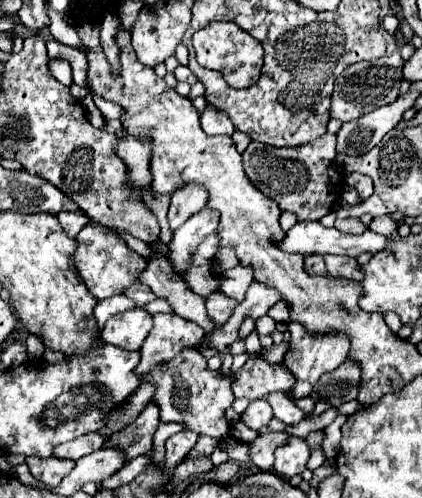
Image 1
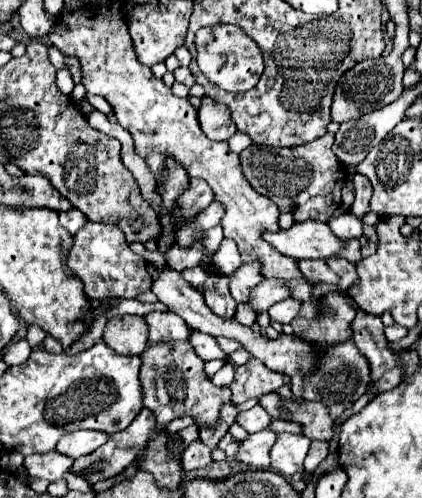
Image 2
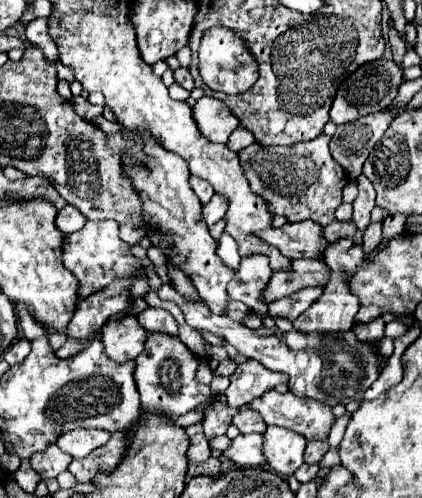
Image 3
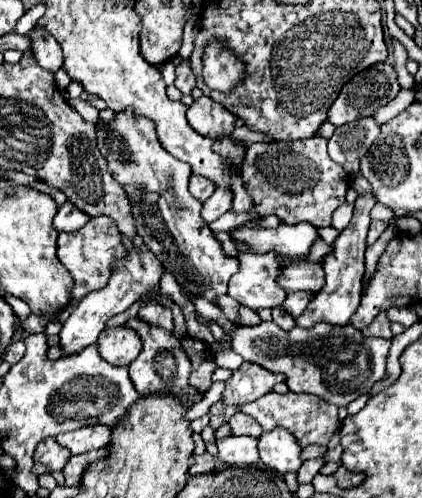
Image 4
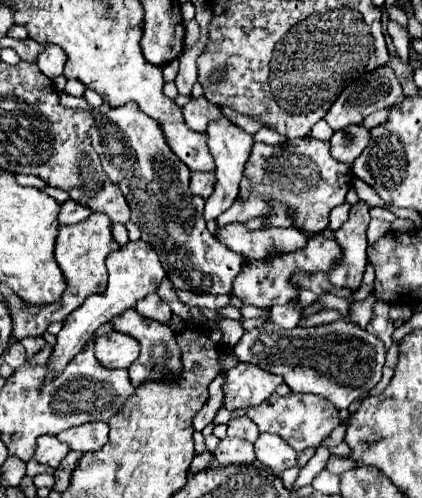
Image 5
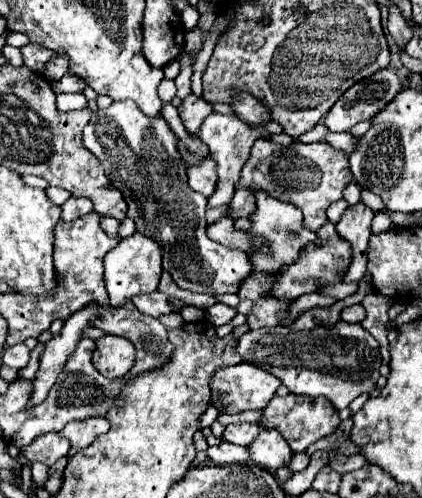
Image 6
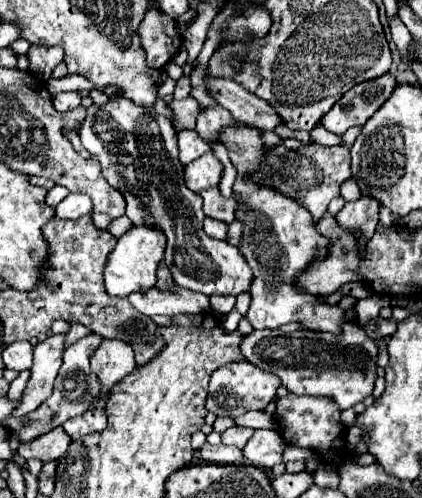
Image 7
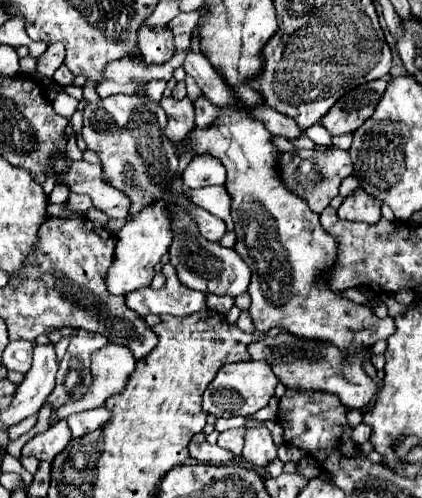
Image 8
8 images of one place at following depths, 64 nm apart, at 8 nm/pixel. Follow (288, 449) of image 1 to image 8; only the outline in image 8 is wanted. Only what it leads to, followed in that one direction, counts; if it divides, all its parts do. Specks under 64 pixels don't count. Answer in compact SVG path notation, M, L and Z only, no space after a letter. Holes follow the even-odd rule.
M264 426L250 428L244 434L244 460L252 466L266 466L272 458L276 458L276 446L272 442L270 430Z

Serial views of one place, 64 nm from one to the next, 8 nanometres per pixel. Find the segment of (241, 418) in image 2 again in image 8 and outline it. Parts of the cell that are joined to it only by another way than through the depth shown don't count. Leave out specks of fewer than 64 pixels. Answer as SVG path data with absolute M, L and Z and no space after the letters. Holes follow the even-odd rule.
M234 428L234 430L222 432L218 438L218 446L230 450L234 456L240 456L244 448L244 432L246 428Z

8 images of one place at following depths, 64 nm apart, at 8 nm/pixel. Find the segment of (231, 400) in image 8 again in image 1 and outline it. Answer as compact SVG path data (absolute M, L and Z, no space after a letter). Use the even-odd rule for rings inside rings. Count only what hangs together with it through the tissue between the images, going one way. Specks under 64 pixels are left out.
M250 356L248 362L234 374L232 392L236 398L264 398L270 392L284 392L296 384L292 372L284 366L264 364L264 360Z

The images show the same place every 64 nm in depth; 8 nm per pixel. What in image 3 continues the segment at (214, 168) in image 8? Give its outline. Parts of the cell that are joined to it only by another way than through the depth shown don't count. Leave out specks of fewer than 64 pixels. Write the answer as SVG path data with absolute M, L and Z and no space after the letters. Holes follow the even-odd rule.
M190 176L190 188L192 188L192 190L194 190L194 194L200 198L200 202L202 202L202 204L208 204L208 200L210 200L210 198L212 198L212 194L214 194L212 184L208 184L206 180L196 178L196 176Z

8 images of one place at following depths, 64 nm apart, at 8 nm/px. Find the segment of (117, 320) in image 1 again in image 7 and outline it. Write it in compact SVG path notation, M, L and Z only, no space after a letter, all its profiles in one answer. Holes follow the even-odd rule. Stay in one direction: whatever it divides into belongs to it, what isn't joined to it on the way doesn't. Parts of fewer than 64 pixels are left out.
M104 338L100 348L90 356L90 368L98 376L104 396L104 392L108 394L124 376L136 368L134 352L120 340Z

